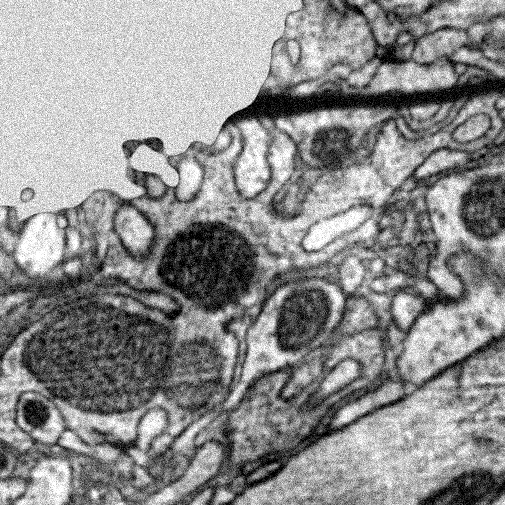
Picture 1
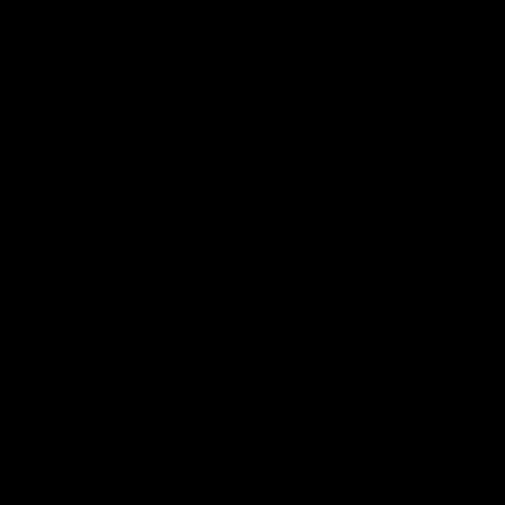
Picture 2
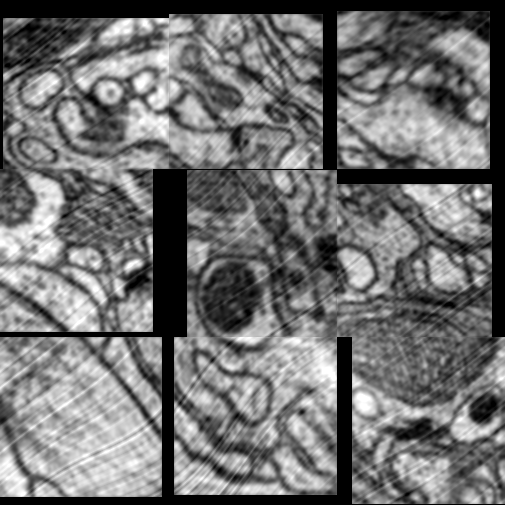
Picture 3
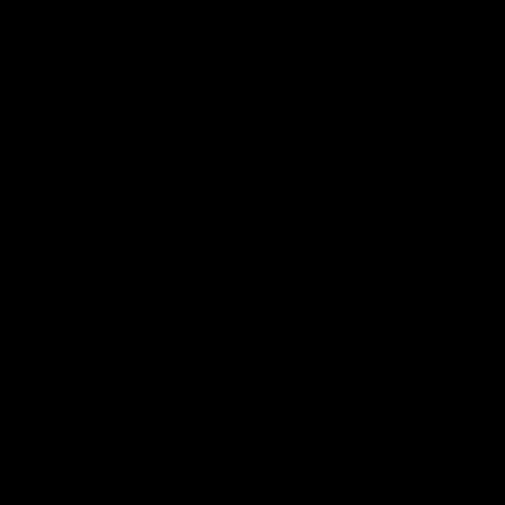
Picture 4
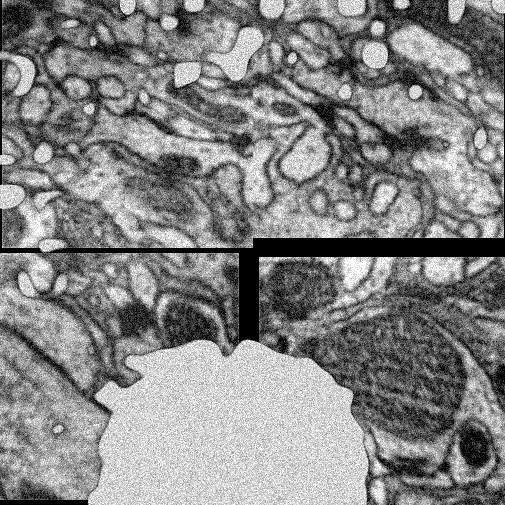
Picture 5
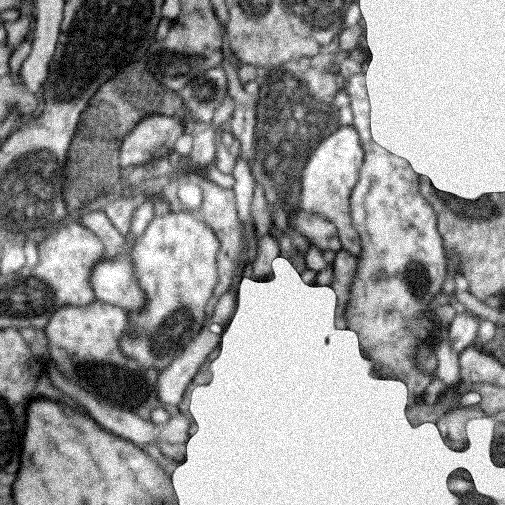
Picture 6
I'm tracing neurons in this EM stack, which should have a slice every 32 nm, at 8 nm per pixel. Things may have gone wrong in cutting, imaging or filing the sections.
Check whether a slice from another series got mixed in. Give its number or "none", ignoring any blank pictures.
6

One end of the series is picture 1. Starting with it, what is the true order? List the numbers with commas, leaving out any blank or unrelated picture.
1, 5, 3

